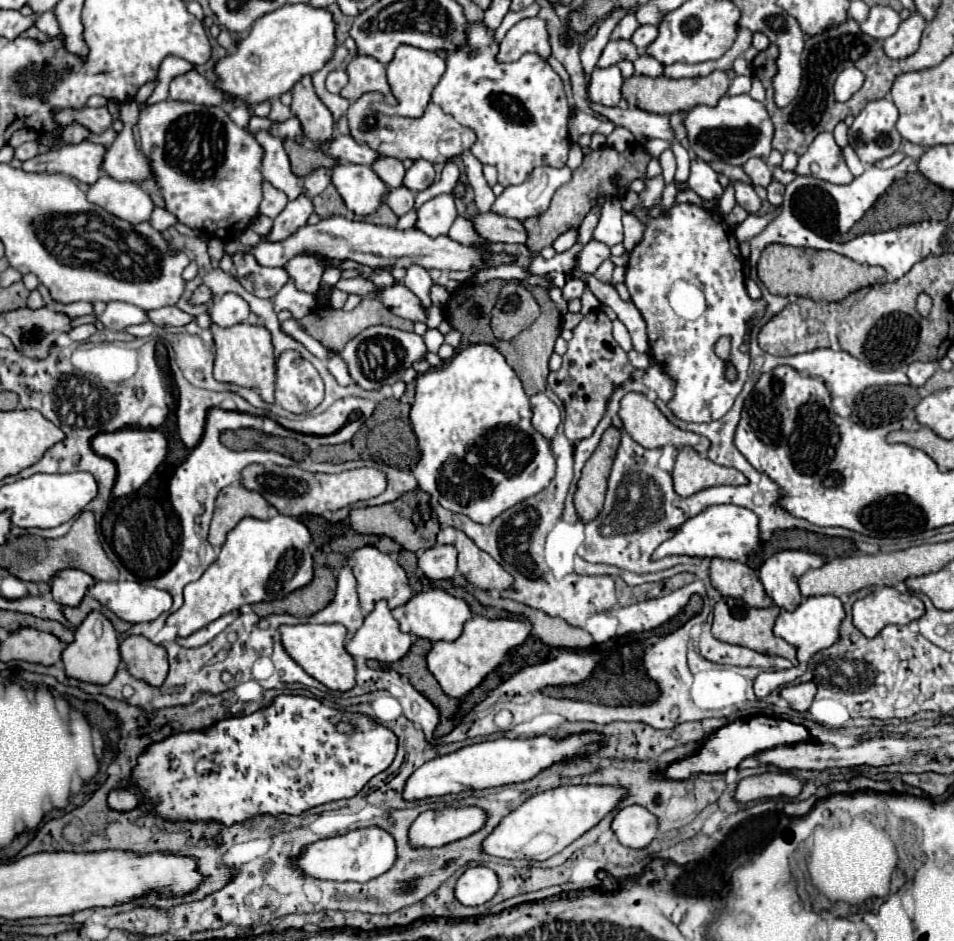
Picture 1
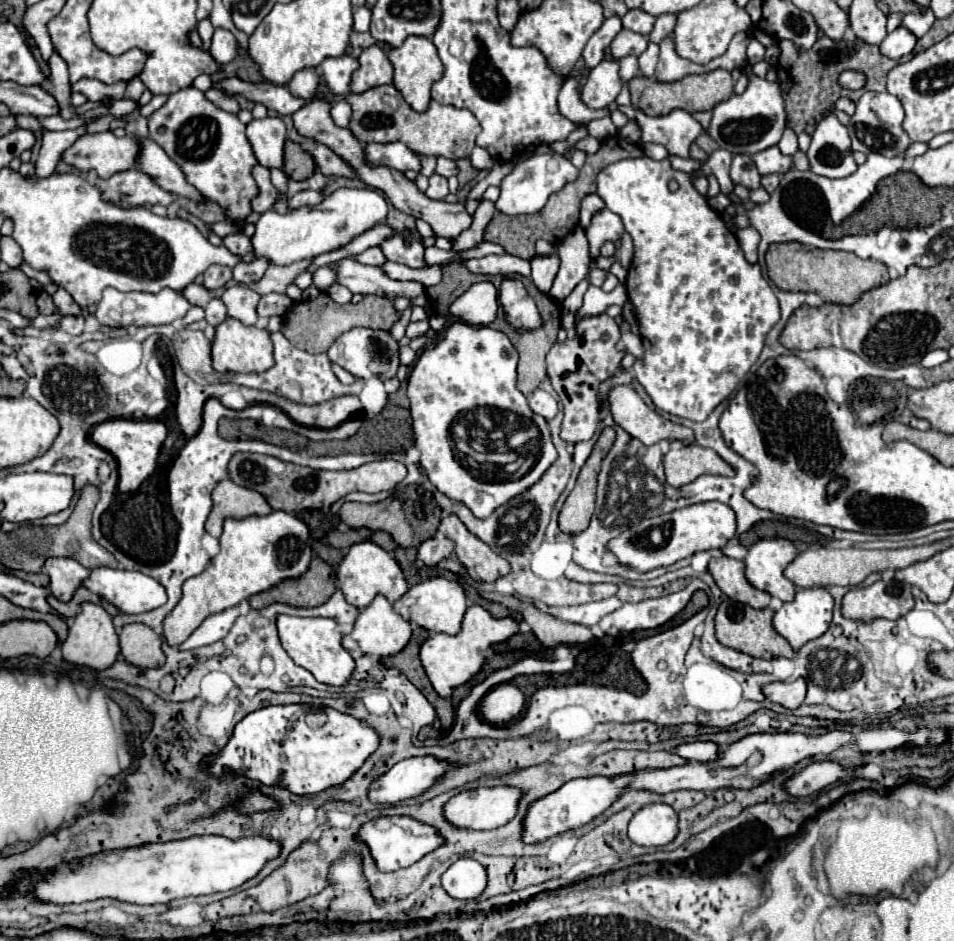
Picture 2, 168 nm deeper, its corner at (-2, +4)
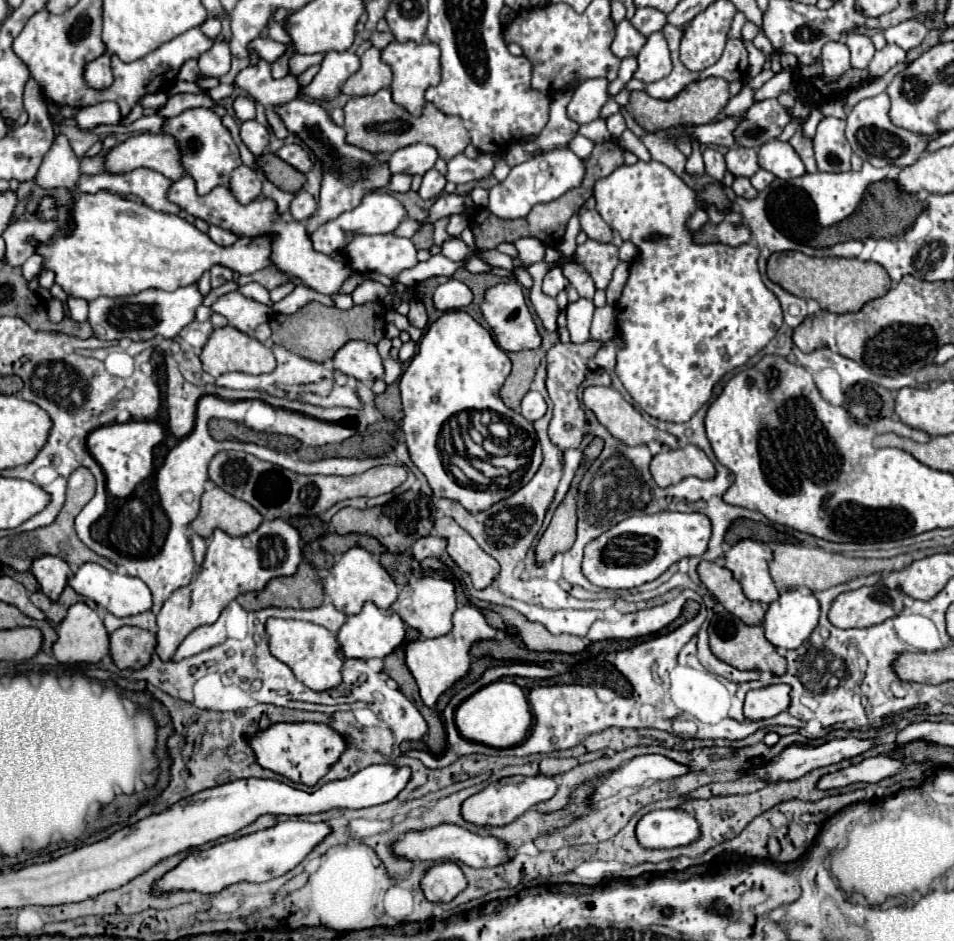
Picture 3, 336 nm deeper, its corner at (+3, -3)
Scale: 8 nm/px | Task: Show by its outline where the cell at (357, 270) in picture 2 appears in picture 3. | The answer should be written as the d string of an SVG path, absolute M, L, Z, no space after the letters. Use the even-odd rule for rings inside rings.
M183 175L177 183L173 183L173 187L169 189L169 201L173 201L175 205L179 205L181 209L185 209L189 215L199 217L203 221L207 221L209 225L217 225L223 227L239 237L249 237L255 239L259 235L267 235L271 237L271 265L291 277L297 277L303 285L325 293L325 295L335 295L339 291L339 287L343 285L343 281L347 277L353 275L353 271L343 265L341 261L335 261L331 255L319 253L313 249L307 231L305 231L305 223L301 221L283 221L279 211L277 211L277 203L273 199L267 197L257 197L255 201L241 205L235 195L231 193L231 189L227 187L215 187L211 193L207 193L205 197L197 195L195 191L195 181L191 175Z

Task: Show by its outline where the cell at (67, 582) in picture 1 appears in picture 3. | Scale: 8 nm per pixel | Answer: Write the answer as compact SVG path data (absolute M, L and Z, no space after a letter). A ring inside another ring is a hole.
M43 555L43 557L37 557L31 565L31 573L37 577L39 585L41 585L41 591L51 599L51 601L57 601L61 591L65 589L67 585L67 579L73 575L71 567L55 557L55 555Z

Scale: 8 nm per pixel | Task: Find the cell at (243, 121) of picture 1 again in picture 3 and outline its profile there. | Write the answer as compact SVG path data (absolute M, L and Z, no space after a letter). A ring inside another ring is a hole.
M177 93L173 97L169 97L167 105L163 109L159 109L159 113L163 117L173 117L173 115L179 115L187 109L195 109L195 107L207 107L211 109L215 103L209 95L193 95L193 93Z

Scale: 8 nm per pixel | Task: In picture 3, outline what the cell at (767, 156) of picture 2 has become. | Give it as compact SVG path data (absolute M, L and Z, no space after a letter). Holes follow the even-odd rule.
M769 141L759 149L759 165L779 179L793 179L805 173L805 165L789 143Z

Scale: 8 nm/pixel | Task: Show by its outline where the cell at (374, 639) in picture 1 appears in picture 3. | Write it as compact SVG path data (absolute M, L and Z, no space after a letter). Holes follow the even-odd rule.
M365 603L359 615L347 617L343 627L337 633L337 641L341 645L343 657L347 659L371 659L371 657L387 657L405 637L405 623L397 613L385 613L373 603Z

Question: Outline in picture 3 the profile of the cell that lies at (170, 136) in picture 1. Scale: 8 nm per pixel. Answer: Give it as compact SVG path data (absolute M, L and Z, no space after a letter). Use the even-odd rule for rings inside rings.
M187 109L181 115L167 119L163 131L177 139L181 147L181 163L195 179L199 195L207 195L207 191L217 185L229 185L229 175L235 167L241 165L241 159L239 149L229 131L223 127L219 115L215 115L211 109Z

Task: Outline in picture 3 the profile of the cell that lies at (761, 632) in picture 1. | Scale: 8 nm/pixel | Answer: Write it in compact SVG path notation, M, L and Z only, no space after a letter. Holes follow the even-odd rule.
M721 613L715 615L713 621L709 623L709 643L711 643L711 651L715 657L719 657L721 661L747 671L747 669L755 669L755 671L769 671L773 675L783 675L787 671L787 661L783 655L777 653L777 649L765 639L763 627L761 625L745 625L741 619L729 615L729 613Z

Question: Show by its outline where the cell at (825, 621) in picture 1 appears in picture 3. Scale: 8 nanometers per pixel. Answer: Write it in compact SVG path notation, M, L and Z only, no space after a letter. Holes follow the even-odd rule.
M787 589L765 613L765 637L781 649L797 649L819 621L819 603L811 591Z

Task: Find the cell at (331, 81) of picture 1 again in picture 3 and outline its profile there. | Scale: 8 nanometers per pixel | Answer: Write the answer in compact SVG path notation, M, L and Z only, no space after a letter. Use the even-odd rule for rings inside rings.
M329 51L315 79L301 89L311 99L333 99L341 93L341 85L359 69L359 57L351 51Z

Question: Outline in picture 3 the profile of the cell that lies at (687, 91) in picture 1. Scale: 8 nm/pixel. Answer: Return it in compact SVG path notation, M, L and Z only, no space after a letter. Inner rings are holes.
M709 77L709 79L687 85L677 97L669 101L653 99L645 91L633 91L631 101L629 101L629 113L635 117L635 121L643 129L647 129L649 133L657 133L657 131L667 131L671 127L691 127L691 125L711 123L723 111L729 97L731 97L729 83L721 77Z

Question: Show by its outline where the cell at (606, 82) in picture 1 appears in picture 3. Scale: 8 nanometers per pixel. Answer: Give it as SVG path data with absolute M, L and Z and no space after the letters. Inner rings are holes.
M587 79L575 91L567 105L567 115L577 123L585 125L599 117L601 107L609 101L607 79Z

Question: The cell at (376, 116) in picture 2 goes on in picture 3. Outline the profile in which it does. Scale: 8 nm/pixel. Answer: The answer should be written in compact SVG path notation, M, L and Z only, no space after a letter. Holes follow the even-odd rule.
M381 89L375 95L369 97L351 97L345 111L345 131L347 131L347 143L361 147L371 153L395 153L397 149L403 149L413 143L427 143L433 145L439 151L439 157L451 159L469 145L469 133L459 117L451 117L441 113L433 103L427 103L421 117L413 117L407 109L393 103L391 91Z

